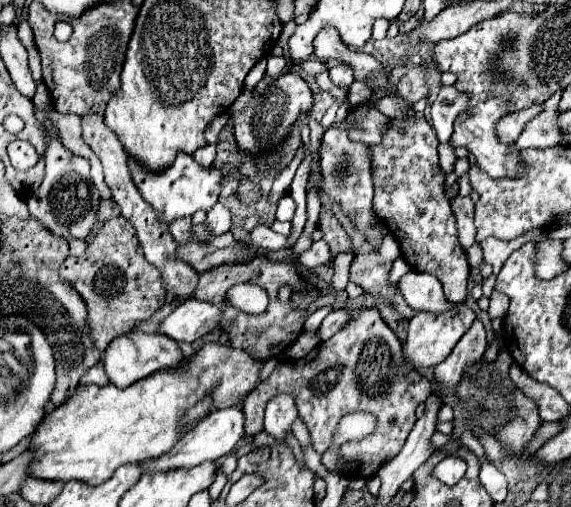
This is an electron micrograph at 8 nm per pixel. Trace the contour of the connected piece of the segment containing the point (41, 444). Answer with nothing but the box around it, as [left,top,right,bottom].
[28,341,262,485]

